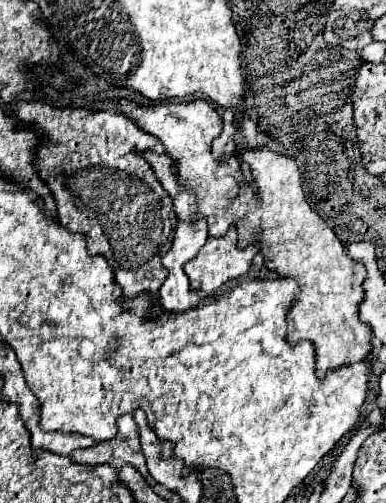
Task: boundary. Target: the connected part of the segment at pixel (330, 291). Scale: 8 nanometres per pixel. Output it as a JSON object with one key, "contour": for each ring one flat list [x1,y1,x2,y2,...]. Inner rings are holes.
{"contour":[[196,98,192,102,156,102,152,106,140,106,132,100,116,100,118,110,134,120,138,128,144,132,156,136,162,146,166,148,164,154,144,150,138,152,138,156,144,156,144,160,152,166,156,172,156,178,164,186,164,190,170,194,174,212,178,220,184,222,196,222,198,214,206,216,208,222,208,234,210,236,224,236,230,226,238,228,238,238,242,246,260,242,262,244,262,256,266,268,272,272,278,272,282,276,292,276,300,286,300,298,288,312,288,342,296,344,298,340,310,340,316,346,316,372,318,376,324,376,326,370,338,368,342,364,352,364,356,360,364,360,370,356,370,326,360,322,358,318,358,306,362,302,362,280,366,278,366,270,362,262,352,260,342,246,340,238,334,234,334,230,322,220,318,224,318,216,314,214,312,206,304,206,304,190,300,188,300,170,292,156,278,154,270,150,266,144,258,148,244,148,242,152,232,152,228,158,216,160,212,156,212,142,220,136,222,130,222,118,218,110,202,100],[246,162,252,170,252,180,256,184,256,190,246,182,240,164]]}

